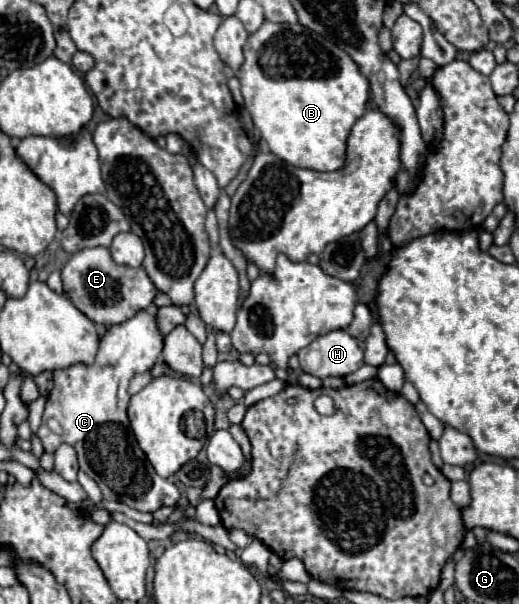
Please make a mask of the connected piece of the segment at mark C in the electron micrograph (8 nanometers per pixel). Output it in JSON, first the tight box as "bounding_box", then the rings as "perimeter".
{"bounding_box":[37,311,179,513],"perimeter":[[[139,311],[133,319],[109,327],[99,343],[93,365],[73,365],[53,373],[53,389],[47,395],[43,423],[37,431],[47,453],[55,453],[61,443],[73,445],[79,457],[79,469],[99,485],[105,499],[113,501],[115,491],[117,501],[149,513],[163,505],[177,505],[179,491],[173,479],[163,479],[155,473],[139,449],[129,427],[125,393],[131,377],[149,371],[161,355],[161,349],[163,337],[153,311]]]}

